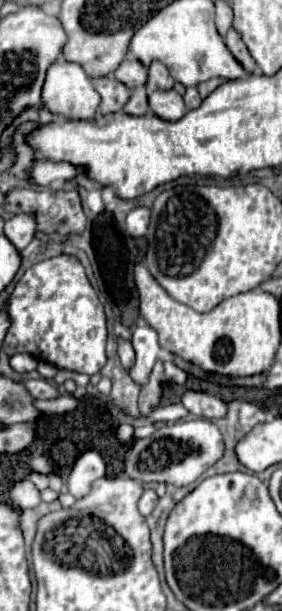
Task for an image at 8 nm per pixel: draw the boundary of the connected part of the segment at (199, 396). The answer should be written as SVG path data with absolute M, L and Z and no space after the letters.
M188 390L182 396L182 404L196 416L200 418L208 418L208 420L216 420L216 418L224 418L228 414L228 404L222 402L216 396L210 396L206 392L192 392Z

